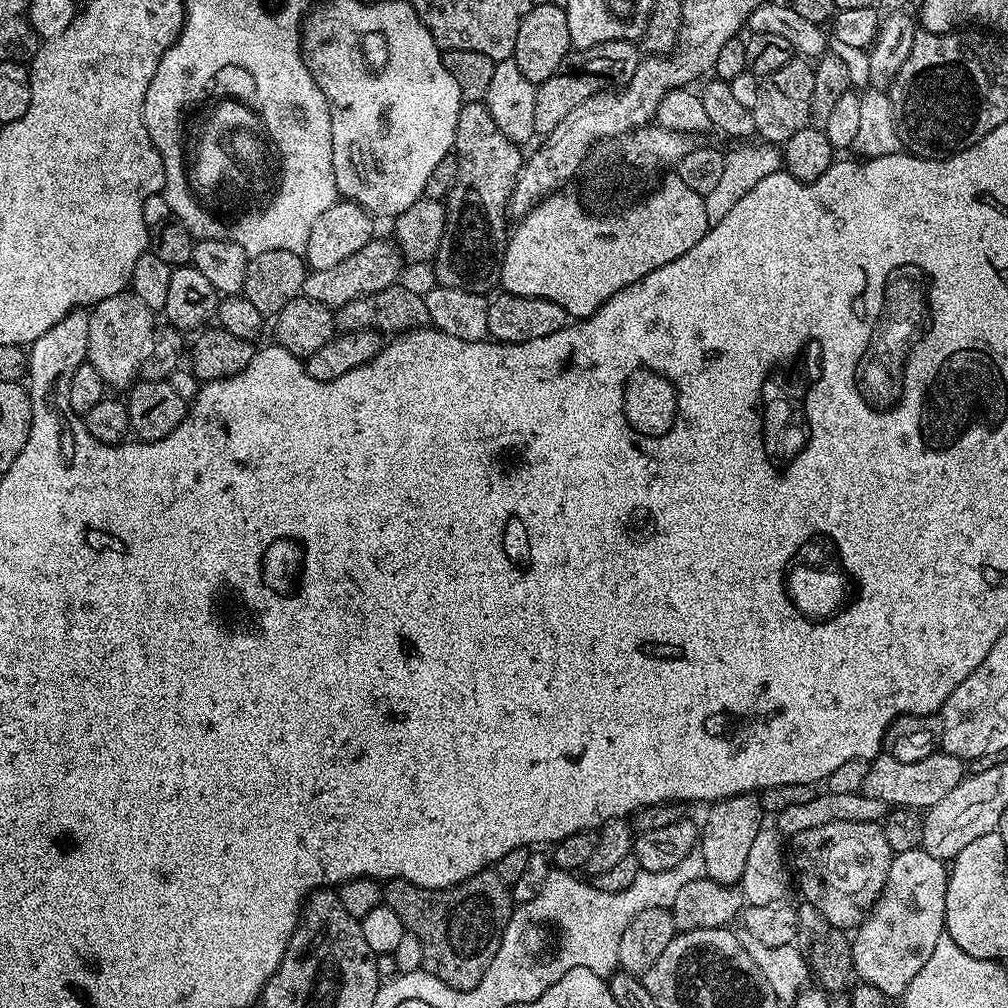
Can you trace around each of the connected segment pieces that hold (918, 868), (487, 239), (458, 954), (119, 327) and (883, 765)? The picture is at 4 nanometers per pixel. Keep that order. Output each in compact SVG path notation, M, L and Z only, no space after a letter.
M921 846L893 855L890 874L886 874L886 886L882 894L876 899L876 905L864 917L851 937L854 973L863 983L875 986L887 996L903 997L910 982L914 982L914 974L918 974L918 970L926 966L930 954L934 954L934 946L938 946L938 938L945 935L944 915L948 874L949 869L945 861L934 858L934 854L928 854Z
M461 103L454 149L458 162L458 178L446 197L446 230L442 230L442 246L438 246L434 261L435 283L439 287L488 294L493 291L492 287L495 289L499 285L500 263L504 257L506 233L509 231L508 223L510 223L508 203L520 167L526 159L525 153L520 152L523 152L521 145L515 144L510 138L506 138L506 134L502 134L502 130L498 130L498 125L494 122L494 118L490 118L490 110L485 104Z
M485 870L453 888L423 888L405 880L389 880L383 889L384 903L398 914L398 918L402 918L405 929L413 932L418 942L422 942L424 971L434 974L434 978L442 978L442 982L451 988L466 989L475 986L482 974L486 974L486 966L494 962L494 954L498 954L500 939L514 907L509 885L498 878L496 871Z
M125 290L91 305L88 312L90 338L88 339L87 363L102 374L109 389L127 389L137 379L138 369L154 343L154 313L131 292Z
M937 750L934 754L922 758L922 762L898 762L898 758L881 754L869 763L862 791L865 796L878 798L893 809L927 810L941 802L950 790L958 786L966 776L964 768L965 761L943 750Z

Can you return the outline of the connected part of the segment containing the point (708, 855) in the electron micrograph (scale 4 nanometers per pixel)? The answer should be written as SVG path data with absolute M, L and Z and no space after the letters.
M743 792L715 801L709 808L712 809L704 816L704 828L702 824L698 832L698 850L702 854L704 875L719 884L739 885L746 870L746 854L750 854L750 845L766 824L764 807L760 805L759 795Z

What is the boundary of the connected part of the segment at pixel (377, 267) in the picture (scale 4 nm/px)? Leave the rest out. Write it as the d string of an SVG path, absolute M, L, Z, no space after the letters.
M374 238L358 250L358 254L350 254L350 258L342 258L335 266L327 270L311 270L302 282L302 295L310 298L310 302L318 302L330 309L346 306L346 302L354 302L354 298L362 298L366 294L378 294L378 290L386 290L397 283L400 277L402 253L391 239Z

